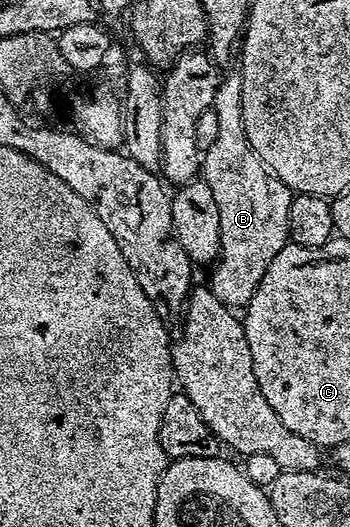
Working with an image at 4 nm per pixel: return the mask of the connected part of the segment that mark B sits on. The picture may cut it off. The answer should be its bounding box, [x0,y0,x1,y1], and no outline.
[203,75,295,310]

